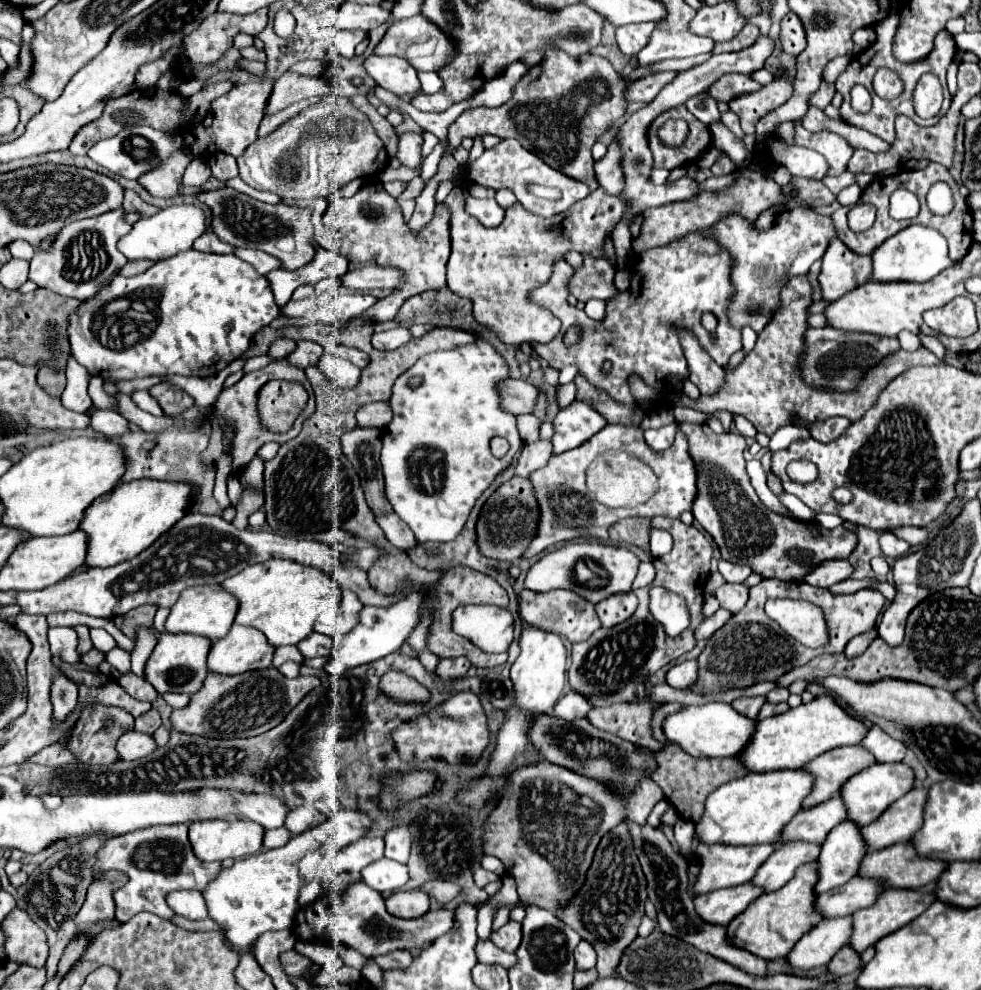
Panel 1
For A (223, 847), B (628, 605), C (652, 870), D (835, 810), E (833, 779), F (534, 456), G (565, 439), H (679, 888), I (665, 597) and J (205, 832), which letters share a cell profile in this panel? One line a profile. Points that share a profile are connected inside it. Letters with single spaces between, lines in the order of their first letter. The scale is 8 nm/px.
A J
B
C H
D
E
F
G
I

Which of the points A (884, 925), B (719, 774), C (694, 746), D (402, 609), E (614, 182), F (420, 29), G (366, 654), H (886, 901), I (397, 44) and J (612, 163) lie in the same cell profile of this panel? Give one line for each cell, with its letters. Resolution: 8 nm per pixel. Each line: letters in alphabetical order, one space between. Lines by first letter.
A H
B
C
D G
E J
F I

